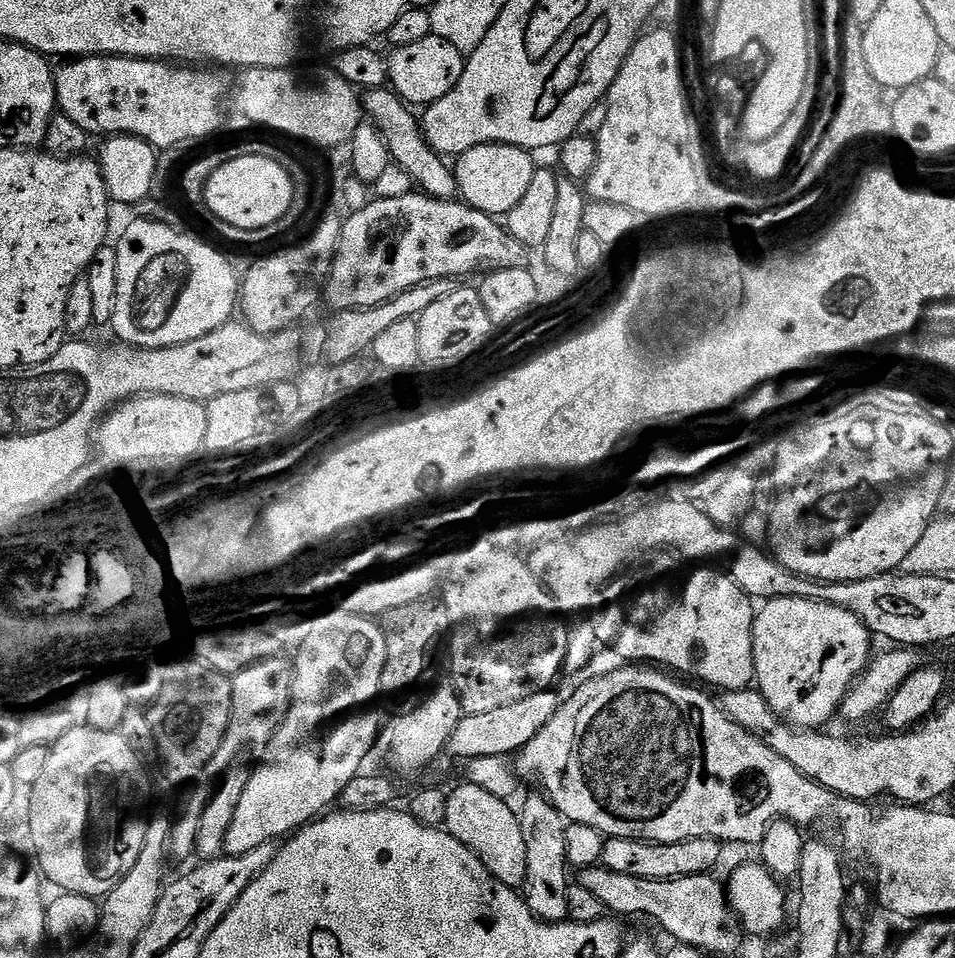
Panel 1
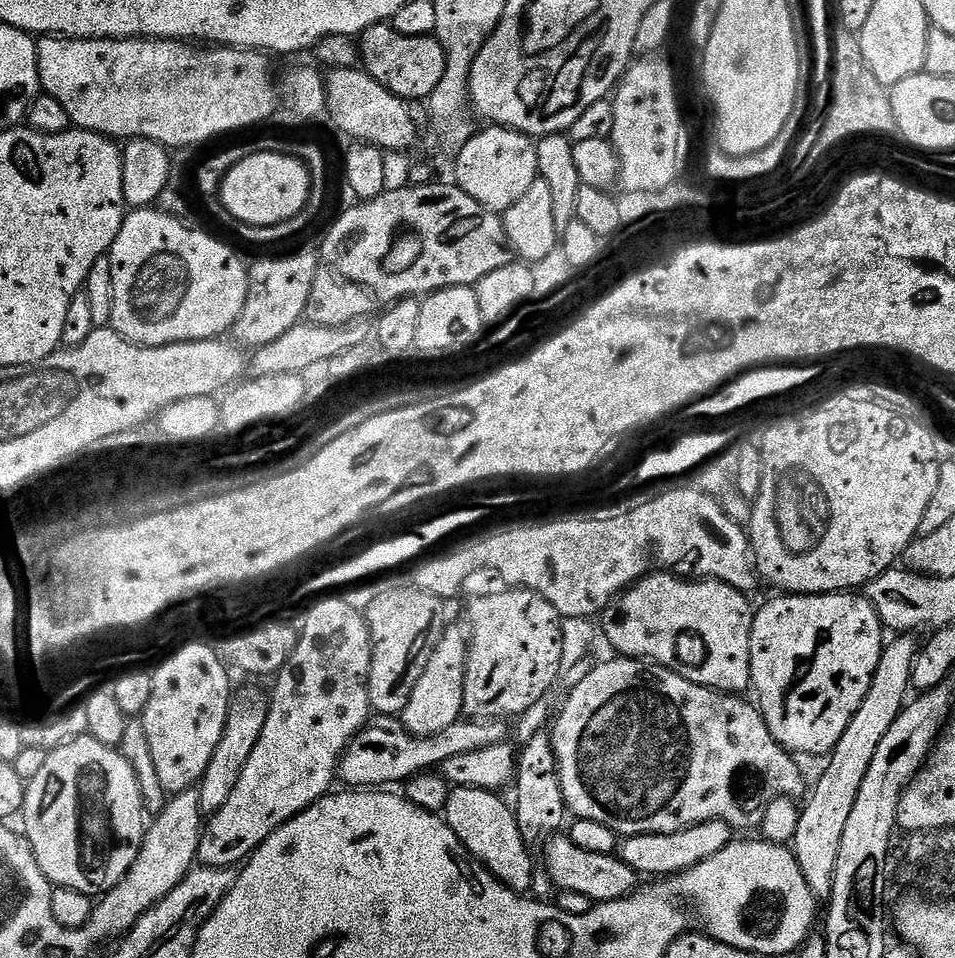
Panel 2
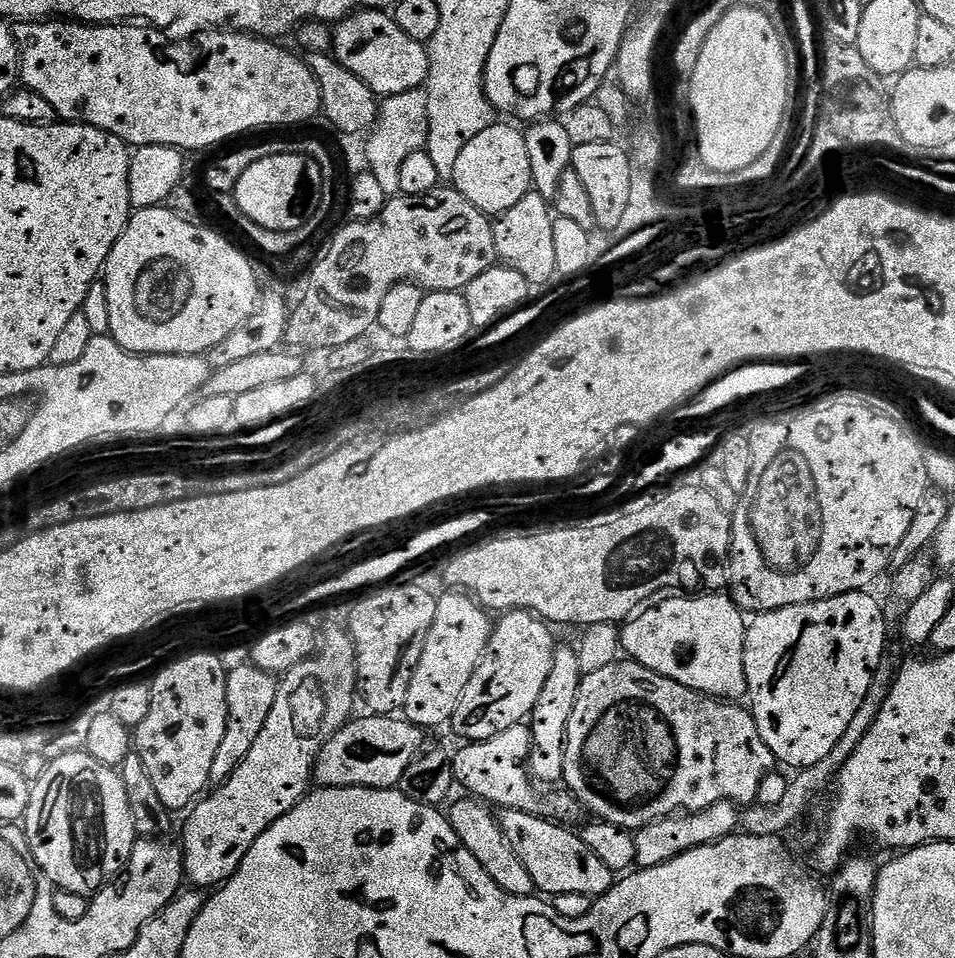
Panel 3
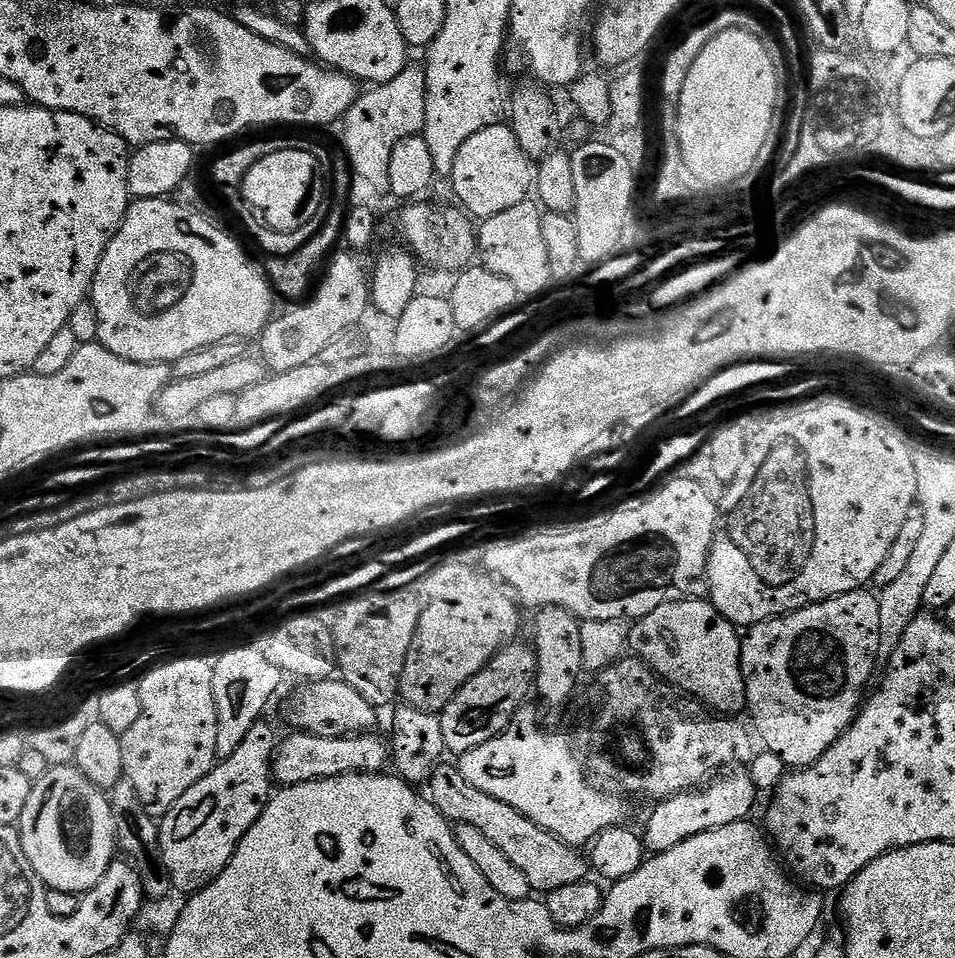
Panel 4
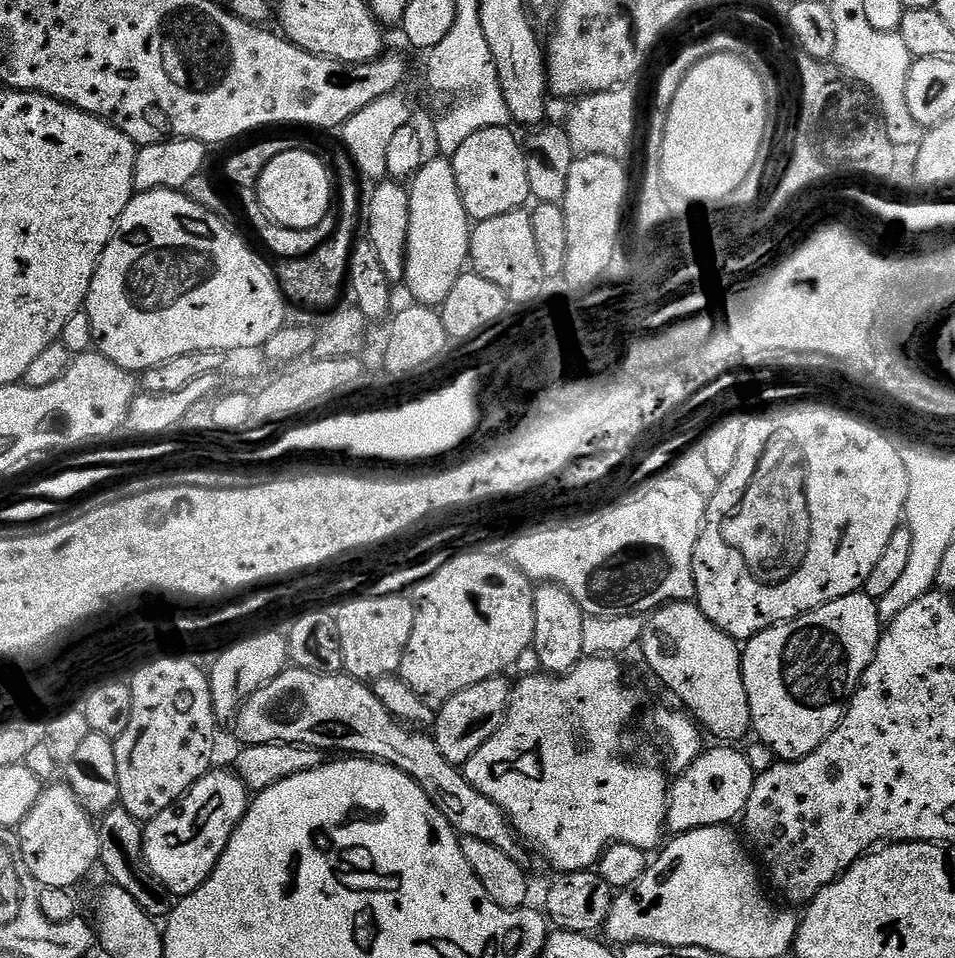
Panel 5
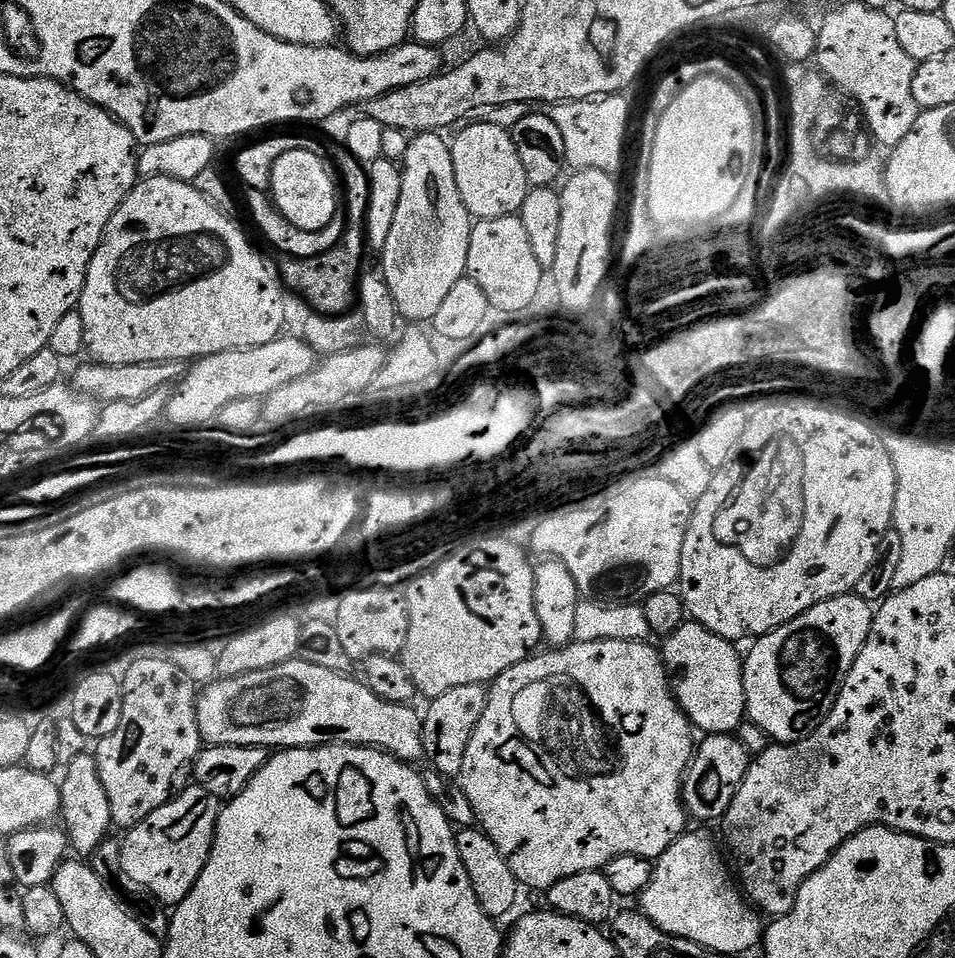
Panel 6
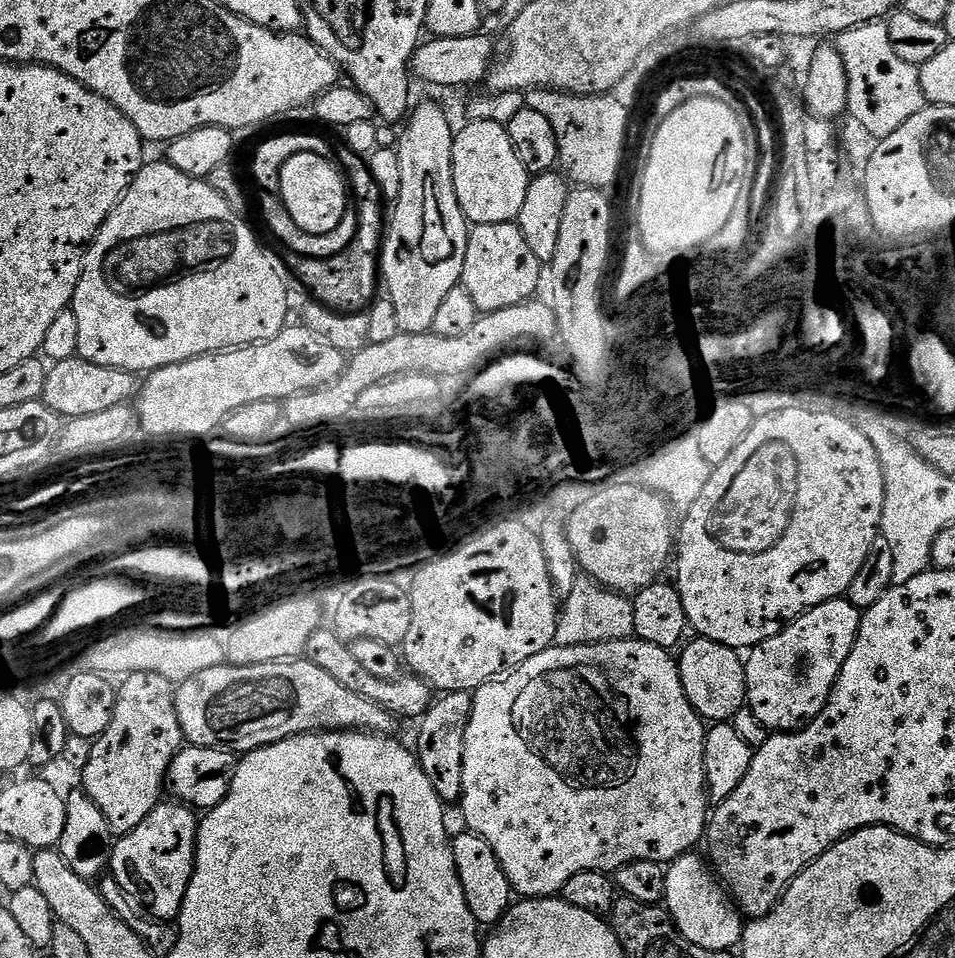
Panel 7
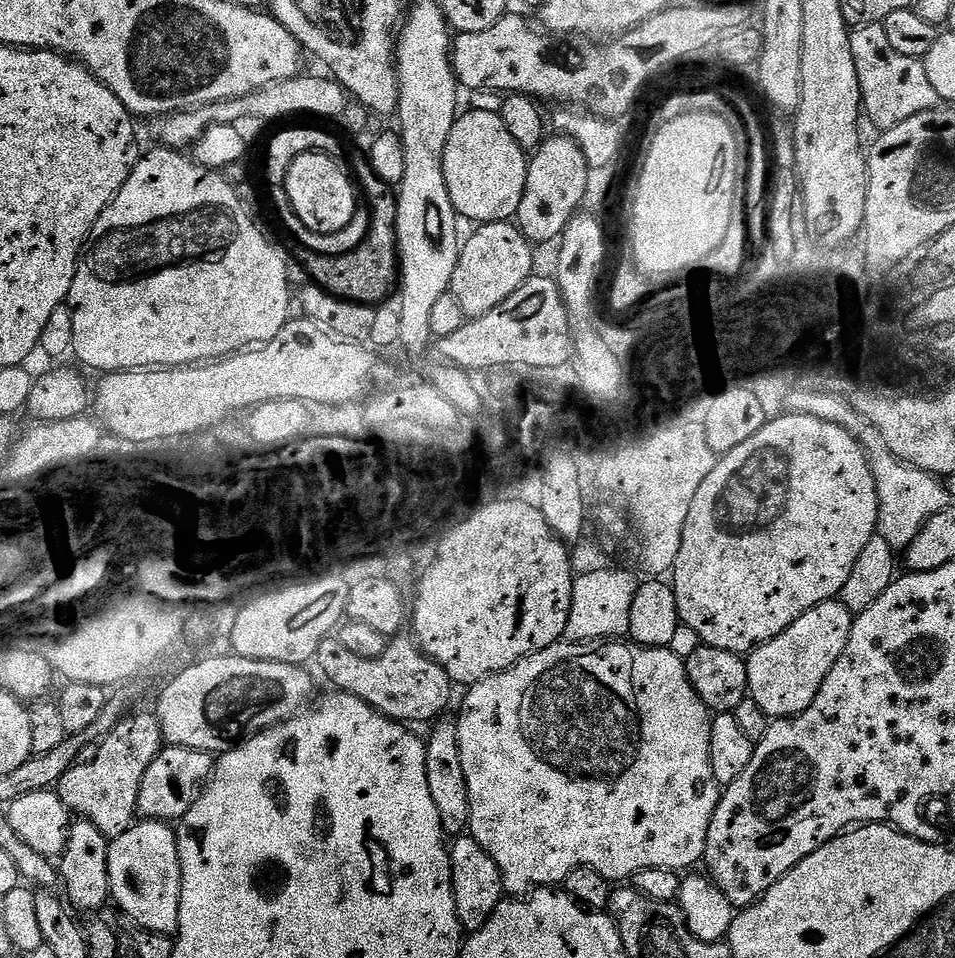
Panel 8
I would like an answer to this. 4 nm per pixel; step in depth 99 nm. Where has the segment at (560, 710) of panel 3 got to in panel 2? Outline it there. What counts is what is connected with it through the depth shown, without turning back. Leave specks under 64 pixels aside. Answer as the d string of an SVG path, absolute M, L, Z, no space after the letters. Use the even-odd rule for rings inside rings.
M551 735L532 736L524 749L519 749L516 757L514 777L514 811L520 833L529 842L543 842L550 836L557 835L564 824L564 816L569 815L568 805L564 802L560 775L556 773L556 755L552 749Z

